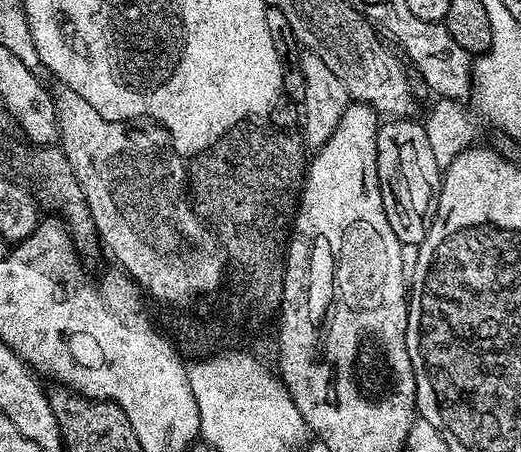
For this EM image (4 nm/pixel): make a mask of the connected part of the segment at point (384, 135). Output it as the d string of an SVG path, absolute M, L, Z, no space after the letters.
M392 117L376 129L376 168L382 193L382 205L394 237L402 245L419 245L432 224L442 168L434 161L434 152L424 132L423 122L412 117Z

